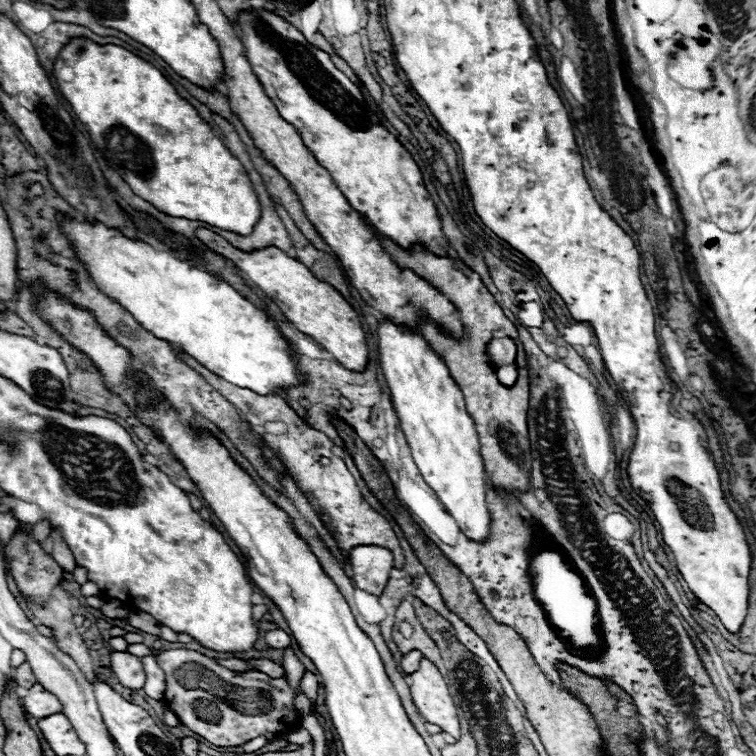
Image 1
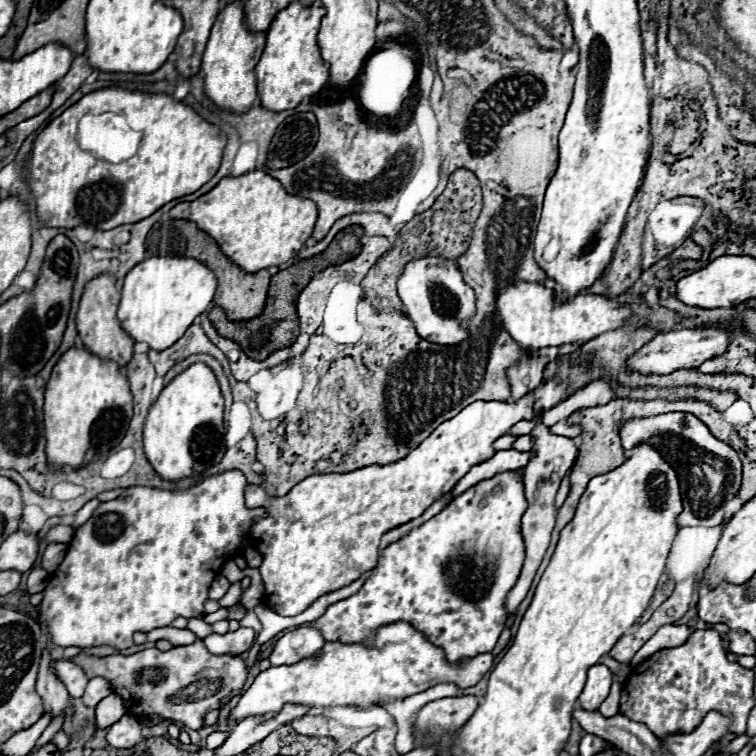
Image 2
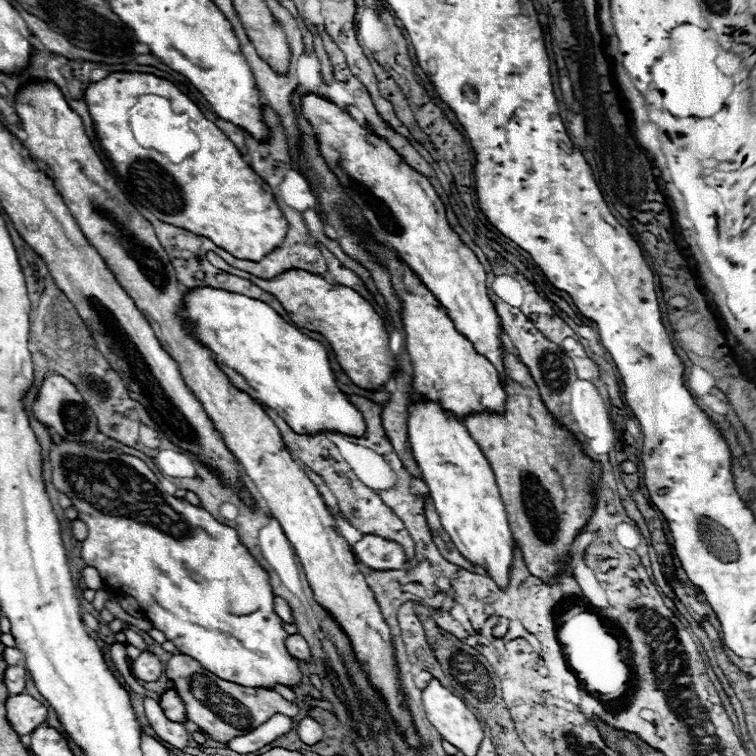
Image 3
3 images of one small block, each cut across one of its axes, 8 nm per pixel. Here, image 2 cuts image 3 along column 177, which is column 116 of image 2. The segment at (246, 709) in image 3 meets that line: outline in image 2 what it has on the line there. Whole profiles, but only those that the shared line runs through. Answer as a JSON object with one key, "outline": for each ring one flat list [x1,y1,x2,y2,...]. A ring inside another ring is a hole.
{"outline":[[200,640,188,646,176,646,168,652,150,648,132,656,114,654,104,658,80,654,74,656,72,662,82,666,88,672,88,678,108,678,114,686,114,692,124,700,128,714,134,714,138,718,160,714,162,718,182,722,192,730,200,730,204,726,208,712,228,704,232,692,234,696,238,696,248,678,246,664,240,656,210,654]]}

